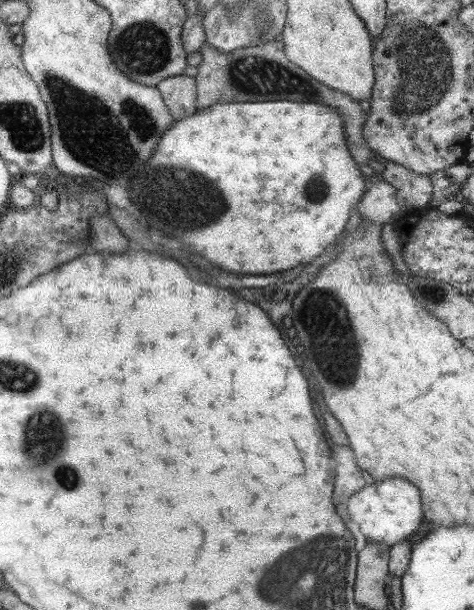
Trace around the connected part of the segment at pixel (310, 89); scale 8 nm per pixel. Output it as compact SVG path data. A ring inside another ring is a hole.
M269 41L258 46L236 49L231 53L221 53L205 43L199 52L202 62L195 75L198 110L221 103L241 103L245 101L297 101L297 103L319 103L333 107L343 117L343 129L349 153L355 163L368 167L369 161L375 159L373 151L363 137L363 126L367 116L359 102L341 90L327 87L313 79L304 69L287 59L283 41Z

